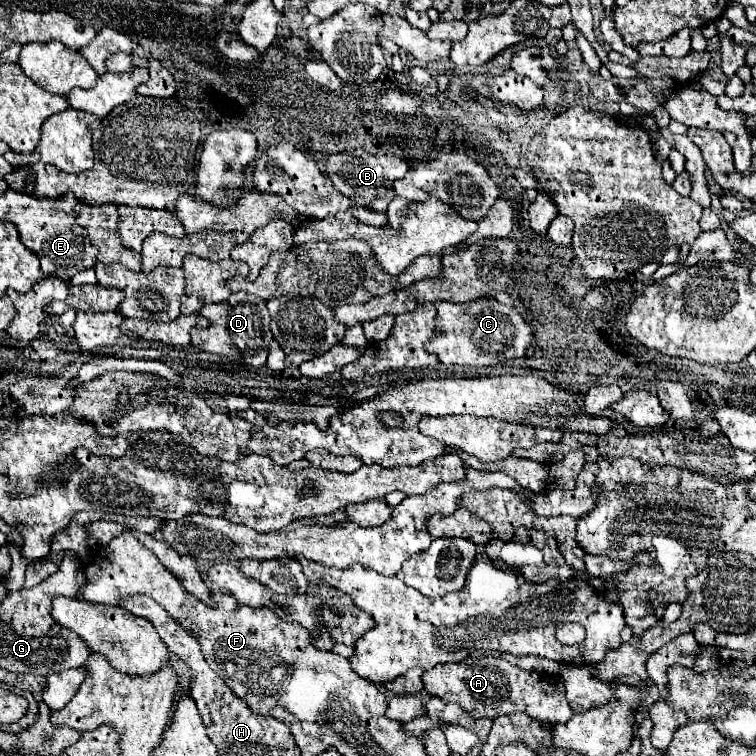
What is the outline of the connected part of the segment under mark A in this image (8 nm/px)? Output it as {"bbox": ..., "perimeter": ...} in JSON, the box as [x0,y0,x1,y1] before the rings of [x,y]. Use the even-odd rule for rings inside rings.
{"bbox":[423,657,573,725],"perimeter":[[[477,657],[465,659],[461,663],[437,665],[423,675],[423,683],[429,695],[441,697],[447,703],[451,701],[461,705],[473,719],[497,719],[501,715],[525,711],[529,717],[541,723],[555,725],[567,723],[573,717],[573,711],[565,699],[565,687],[561,685],[561,677],[549,673],[529,673],[499,657]]]}

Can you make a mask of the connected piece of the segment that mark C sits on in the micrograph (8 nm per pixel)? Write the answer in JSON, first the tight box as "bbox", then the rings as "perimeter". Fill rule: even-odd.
{"bbox":[425,299,529,367],"perimeter":[[[477,299],[471,303],[449,303],[435,301],[437,307],[437,333],[435,339],[425,345],[427,353],[437,355],[443,365],[465,365],[465,367],[493,367],[519,359],[525,355],[529,341],[529,325],[509,305],[501,305],[493,299]]]}

